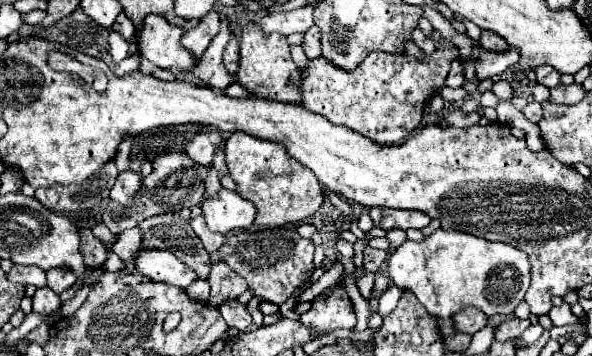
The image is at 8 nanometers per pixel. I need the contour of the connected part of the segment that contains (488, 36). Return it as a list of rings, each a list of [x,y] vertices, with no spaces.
[[[483,31],[479,37],[479,43],[483,49],[489,49],[489,51],[505,51],[507,49],[507,43],[503,43],[503,37],[499,37],[491,31]]]

